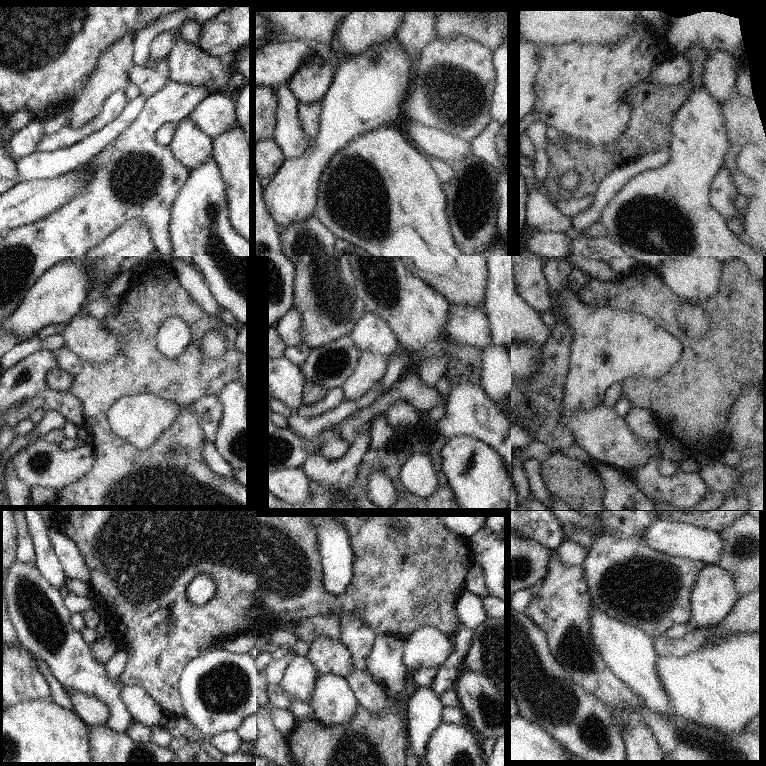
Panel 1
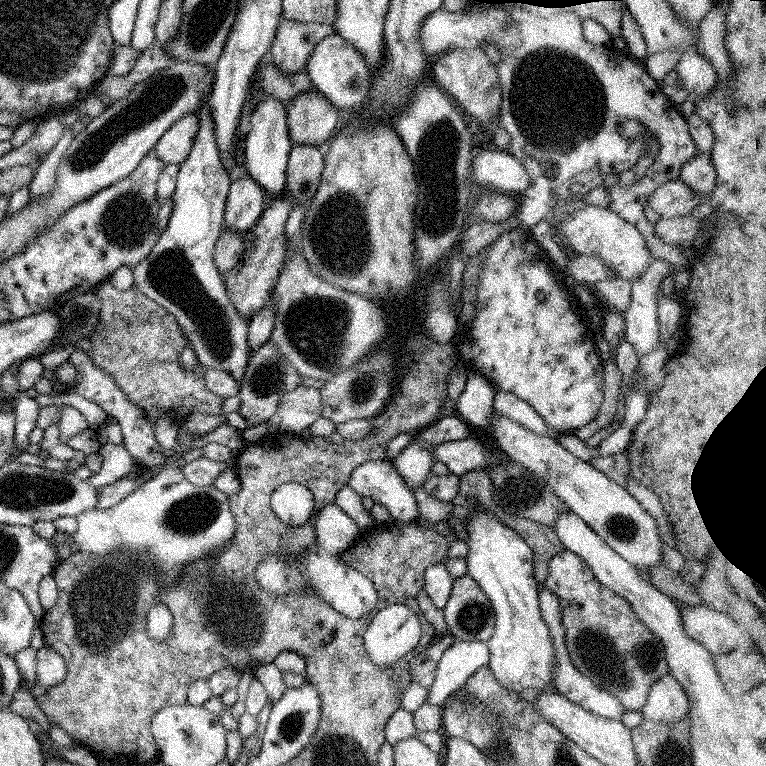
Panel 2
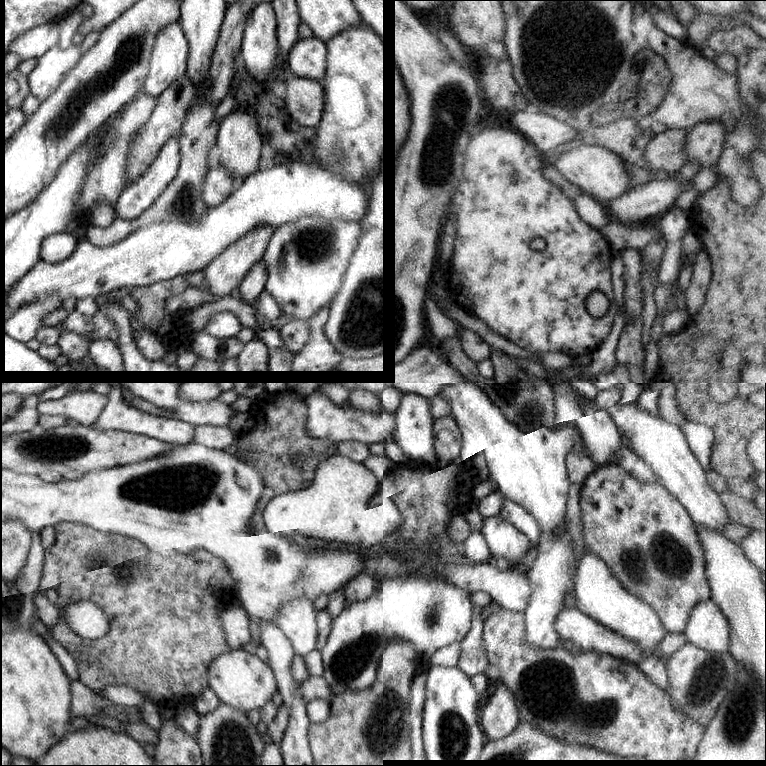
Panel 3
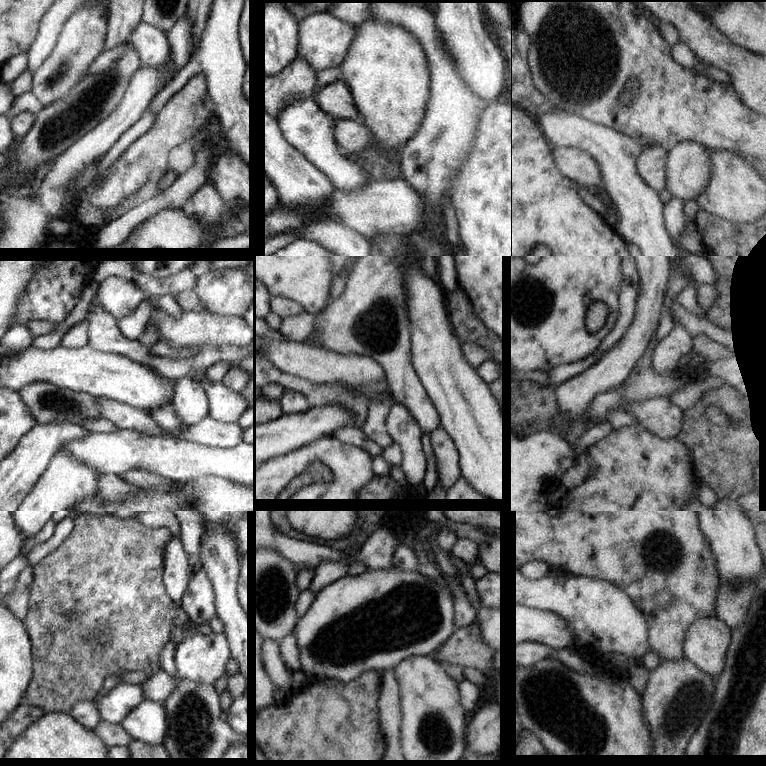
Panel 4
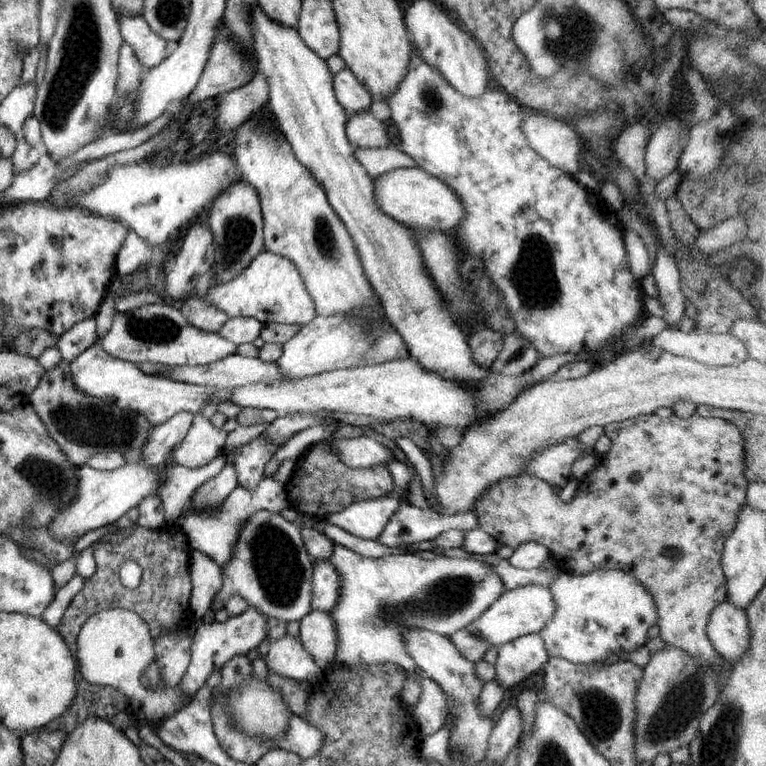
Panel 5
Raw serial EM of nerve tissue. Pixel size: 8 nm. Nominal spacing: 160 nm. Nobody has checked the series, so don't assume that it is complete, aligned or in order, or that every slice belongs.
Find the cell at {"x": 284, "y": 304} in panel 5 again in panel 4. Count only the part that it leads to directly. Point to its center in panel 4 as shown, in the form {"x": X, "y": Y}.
{"x": 290, "y": 263}

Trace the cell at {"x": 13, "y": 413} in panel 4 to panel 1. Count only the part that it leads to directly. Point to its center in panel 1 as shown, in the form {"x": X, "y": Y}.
{"x": 134, "y": 180}

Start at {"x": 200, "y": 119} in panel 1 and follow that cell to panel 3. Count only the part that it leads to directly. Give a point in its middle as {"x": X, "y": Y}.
{"x": 169, "y": 61}

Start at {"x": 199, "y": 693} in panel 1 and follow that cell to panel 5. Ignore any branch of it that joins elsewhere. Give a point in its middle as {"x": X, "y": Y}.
{"x": 212, "y": 645}

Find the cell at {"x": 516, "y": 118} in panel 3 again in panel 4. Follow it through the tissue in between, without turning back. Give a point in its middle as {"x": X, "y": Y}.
{"x": 639, "y": 209}

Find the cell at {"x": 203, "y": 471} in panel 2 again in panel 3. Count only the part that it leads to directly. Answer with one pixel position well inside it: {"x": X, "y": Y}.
{"x": 114, "y": 416}

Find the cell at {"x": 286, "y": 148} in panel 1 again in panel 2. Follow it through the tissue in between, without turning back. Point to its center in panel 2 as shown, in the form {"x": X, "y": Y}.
{"x": 266, "y": 149}

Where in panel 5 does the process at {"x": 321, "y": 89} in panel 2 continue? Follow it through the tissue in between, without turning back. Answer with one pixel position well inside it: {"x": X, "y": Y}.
{"x": 317, "y": 29}

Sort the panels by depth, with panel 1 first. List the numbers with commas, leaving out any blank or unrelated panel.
1, 2, 3, 4, 5

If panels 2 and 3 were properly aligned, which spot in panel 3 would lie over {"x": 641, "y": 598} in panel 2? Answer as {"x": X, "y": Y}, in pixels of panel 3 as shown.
{"x": 672, "y": 515}

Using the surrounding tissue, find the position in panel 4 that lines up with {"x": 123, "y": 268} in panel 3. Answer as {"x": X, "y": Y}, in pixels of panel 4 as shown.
{"x": 134, "y": 267}

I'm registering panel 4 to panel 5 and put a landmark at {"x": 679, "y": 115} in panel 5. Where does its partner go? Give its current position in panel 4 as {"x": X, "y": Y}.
{"x": 681, "y": 152}

